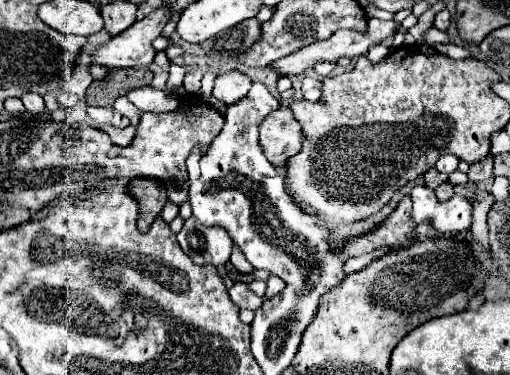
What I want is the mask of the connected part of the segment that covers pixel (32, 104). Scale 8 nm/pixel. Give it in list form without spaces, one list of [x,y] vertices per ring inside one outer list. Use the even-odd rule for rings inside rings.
[[[24,93],[22,95],[22,103],[24,103],[26,111],[30,111],[34,115],[38,115],[38,113],[44,111],[44,99],[38,93]]]

